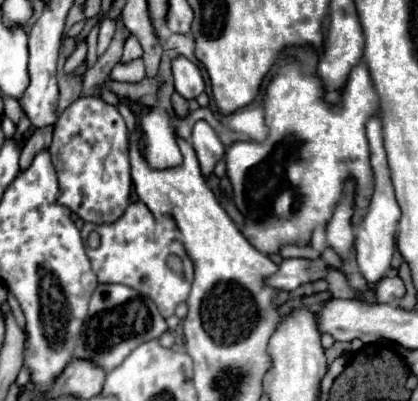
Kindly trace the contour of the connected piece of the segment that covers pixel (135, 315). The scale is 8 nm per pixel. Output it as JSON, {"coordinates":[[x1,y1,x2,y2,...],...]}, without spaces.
{"coordinates":[[102,283,96,287,86,327,76,343,74,359,90,359,96,365,104,367,106,371,112,371,116,365,124,361,124,357,138,347,144,341,156,339,166,331,166,321,156,309,154,301,148,295,142,295,140,291,128,287,128,285,116,285,116,283]]}

